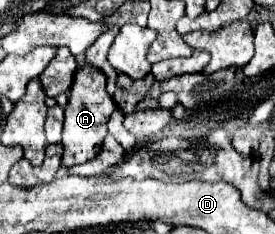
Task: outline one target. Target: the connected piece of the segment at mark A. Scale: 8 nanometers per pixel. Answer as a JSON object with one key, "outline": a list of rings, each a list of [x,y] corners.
{"outline":[[[81,64],[77,68],[73,86],[69,90],[69,102],[65,106],[65,126],[63,126],[63,166],[73,166],[73,164],[83,164],[91,160],[99,148],[101,142],[107,134],[107,120],[111,112],[115,110],[113,98],[105,90],[107,78],[101,70],[97,70],[91,64]]]}

